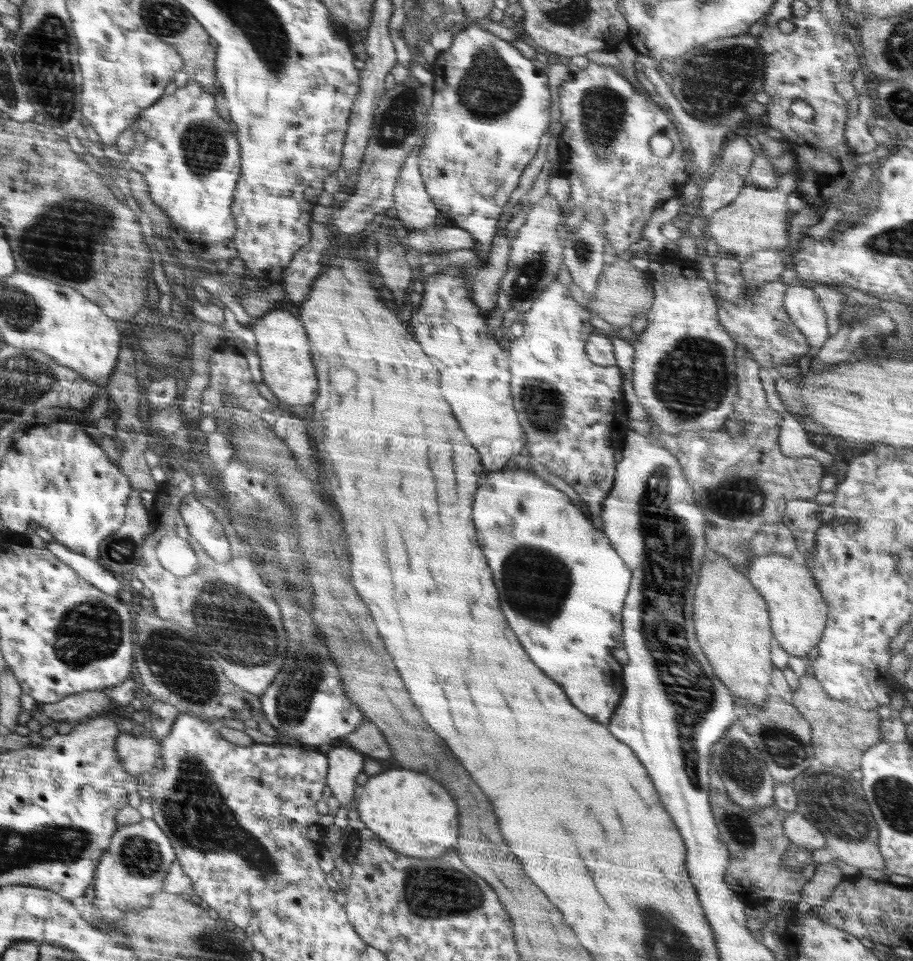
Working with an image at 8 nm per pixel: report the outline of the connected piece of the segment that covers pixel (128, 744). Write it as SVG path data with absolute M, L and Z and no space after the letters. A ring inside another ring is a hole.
M149 732L135 736L120 734L116 738L116 755L118 761L123 764L126 772L140 778L142 772L154 767L154 763L160 756L160 739L152 736Z

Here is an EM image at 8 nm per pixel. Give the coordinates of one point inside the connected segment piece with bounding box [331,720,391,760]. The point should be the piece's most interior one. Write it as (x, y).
(367, 738)

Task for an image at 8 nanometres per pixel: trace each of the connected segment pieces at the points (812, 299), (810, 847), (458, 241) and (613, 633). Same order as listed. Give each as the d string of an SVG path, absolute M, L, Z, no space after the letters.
M800 284L788 286L784 293L783 307L806 337L808 346L812 346L812 352L818 352L824 346L824 341L828 340L829 334L826 314L812 287Z
M788 812L784 819L784 834L800 848L813 852L818 848L827 848L824 835L802 813Z
M452 224L449 227L428 227L427 229L409 229L408 235L400 241L404 248L414 248L418 252L450 251L461 248L472 249L476 239L470 232Z
M524 466L520 472L518 470L500 469L498 471L485 471L480 475L478 482L478 490L474 497L474 506L472 506L472 520L474 520L474 529L476 530L477 542L486 558L492 572L494 572L494 584L498 588L500 594L500 602L502 602L502 612L510 624L510 628L516 632L520 644L524 646L524 650L530 654L530 660L544 670L546 676L550 676L552 680L556 680L562 690L568 694L570 702L580 708L584 714L600 720L600 722L610 722L612 714L615 713L620 699L624 696L624 685L622 684L622 664L612 658L610 648L622 648L622 606L624 606L624 598L628 592L628 584L630 584L630 572L624 566L624 562L618 558L618 554L614 552L614 548L610 546L608 538L604 536L602 530L594 528L592 521L584 507L573 504L568 495L554 486L548 484L535 473L526 472L528 466Z

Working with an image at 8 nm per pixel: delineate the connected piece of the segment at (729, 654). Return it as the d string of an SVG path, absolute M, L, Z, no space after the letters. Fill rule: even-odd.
M724 555L716 560L702 560L700 568L700 584L696 586L694 598L694 624L696 636L704 654L708 656L716 676L740 698L744 698L756 705L762 705L768 694L772 693L772 662L770 662L770 619L764 597L756 591L744 572L734 570L730 560Z

